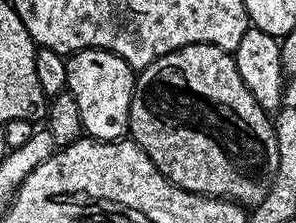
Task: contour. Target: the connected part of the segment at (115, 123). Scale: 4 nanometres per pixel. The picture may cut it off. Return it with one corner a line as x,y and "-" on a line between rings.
76,51
67,59
67,90
70,91
73,101
81,109
81,121
84,132
90,138
102,139
104,141
119,141
128,134
129,109
131,98
135,92
136,72
127,61
111,51

